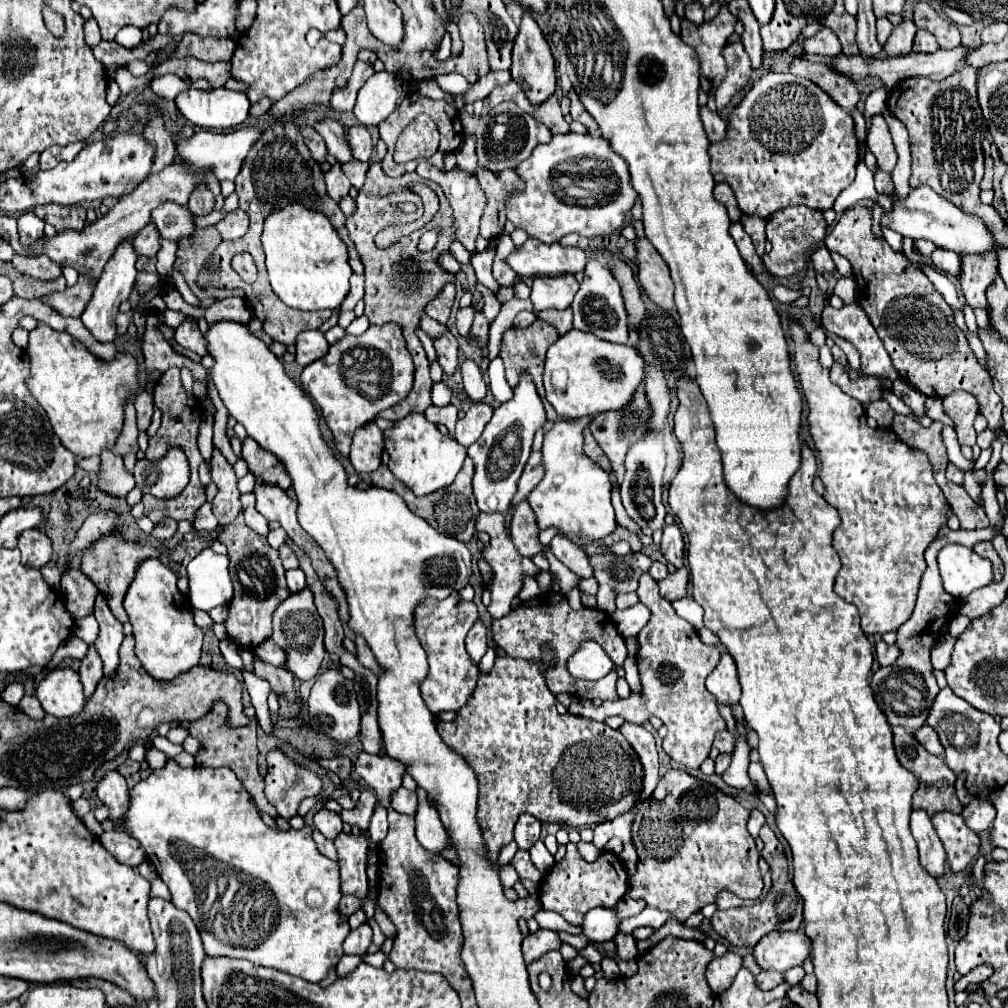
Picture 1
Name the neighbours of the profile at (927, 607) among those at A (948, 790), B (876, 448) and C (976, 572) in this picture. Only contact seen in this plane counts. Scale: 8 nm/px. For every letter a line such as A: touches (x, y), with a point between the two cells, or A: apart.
A: touches (904, 727)
B: touches (918, 586)
C: touches (941, 579)

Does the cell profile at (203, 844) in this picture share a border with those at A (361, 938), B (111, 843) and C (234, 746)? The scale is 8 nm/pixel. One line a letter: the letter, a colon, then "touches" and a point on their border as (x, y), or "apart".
A: touches (344, 940)
B: touches (138, 841)
C: touches (233, 772)

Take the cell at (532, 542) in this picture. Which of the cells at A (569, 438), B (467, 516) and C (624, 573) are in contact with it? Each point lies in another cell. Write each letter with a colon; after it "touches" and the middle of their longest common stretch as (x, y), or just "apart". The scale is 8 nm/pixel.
A: touches (534, 513)
B: apart
C: apart

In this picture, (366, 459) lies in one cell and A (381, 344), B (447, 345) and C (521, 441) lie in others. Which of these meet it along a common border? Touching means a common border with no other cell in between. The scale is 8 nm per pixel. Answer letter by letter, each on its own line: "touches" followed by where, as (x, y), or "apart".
A: touches (353, 435)
B: apart
C: apart

